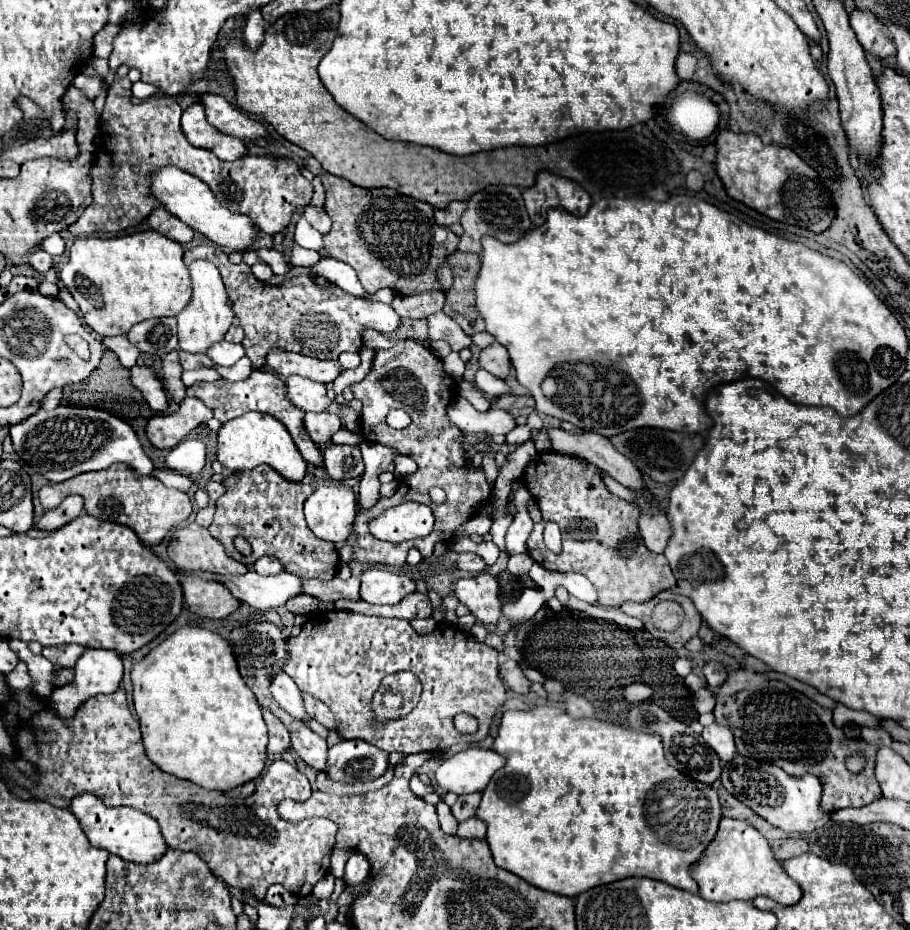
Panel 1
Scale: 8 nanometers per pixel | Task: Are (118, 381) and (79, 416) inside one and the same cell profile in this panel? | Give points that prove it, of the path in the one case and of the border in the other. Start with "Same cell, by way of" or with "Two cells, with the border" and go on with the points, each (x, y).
Two cells, with the border (61, 404), (64, 406), (105, 410), (124, 419), (135, 430), (145, 453), (151, 459)

